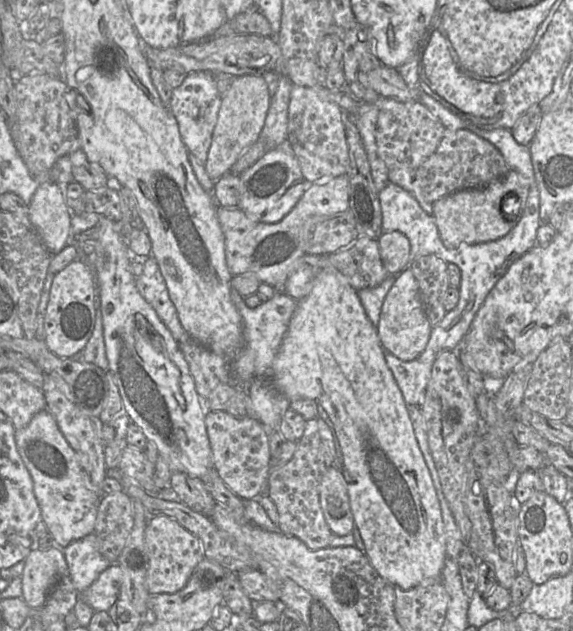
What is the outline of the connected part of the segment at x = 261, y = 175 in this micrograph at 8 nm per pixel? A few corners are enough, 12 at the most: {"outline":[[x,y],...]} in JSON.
{"outline":[[287,142],[239,175],[239,207],[277,223],[309,184]]}

